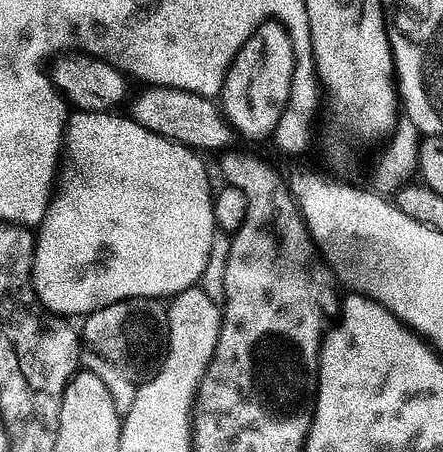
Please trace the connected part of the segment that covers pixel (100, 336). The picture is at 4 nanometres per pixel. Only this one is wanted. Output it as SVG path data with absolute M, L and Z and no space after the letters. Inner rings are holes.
M133 298L105 306L86 317L82 335L95 343L95 348L115 368L124 368L131 376L150 378L163 366L171 345L168 305L162 299Z

